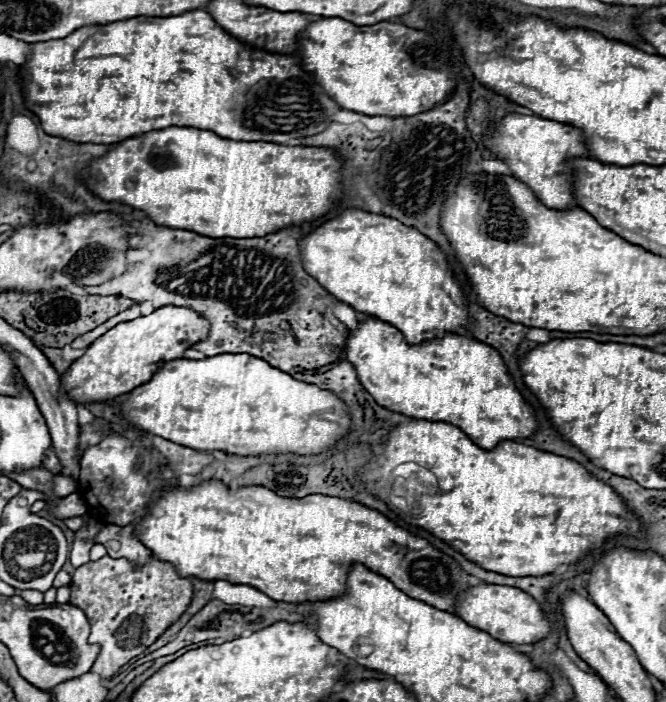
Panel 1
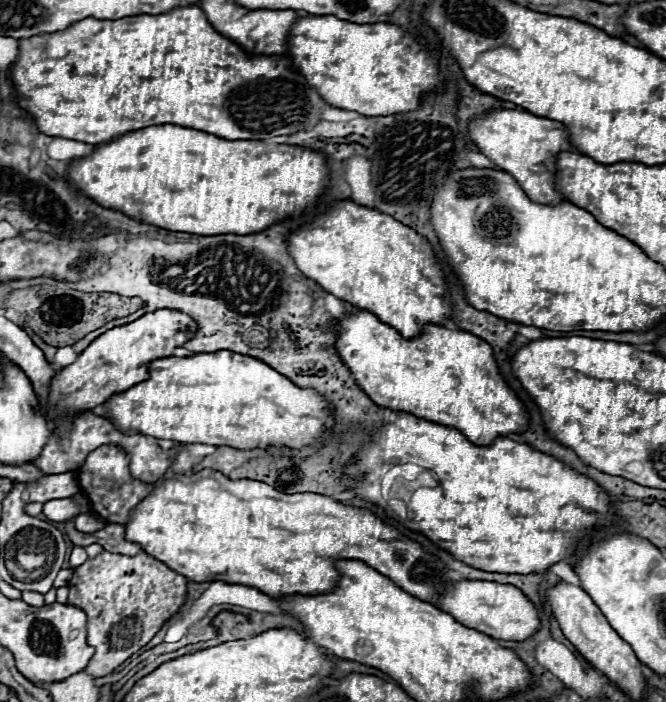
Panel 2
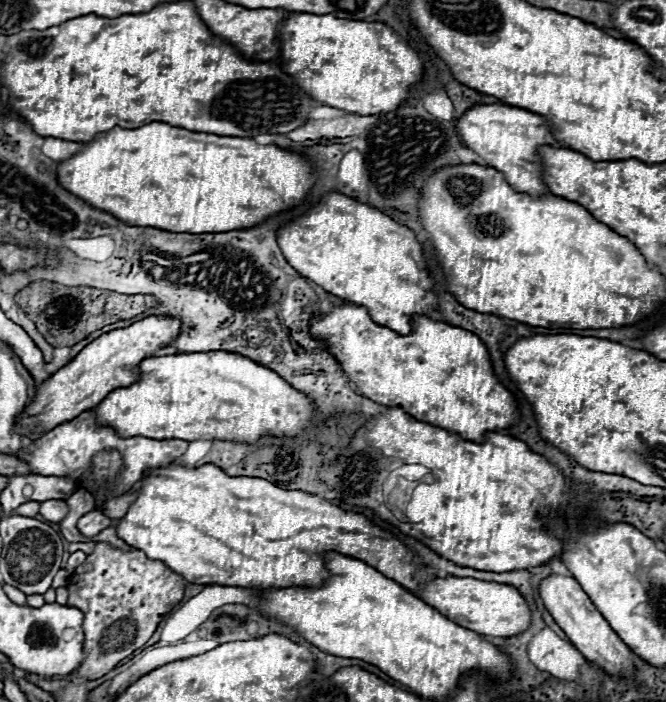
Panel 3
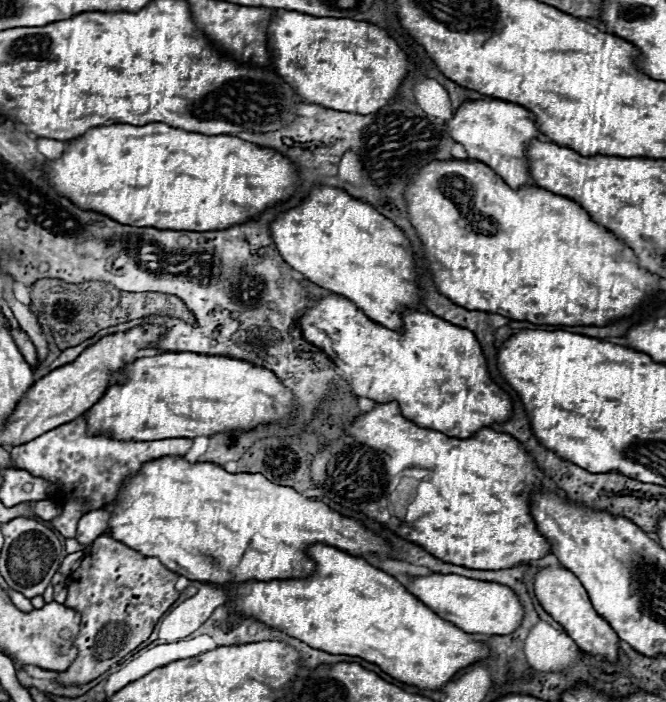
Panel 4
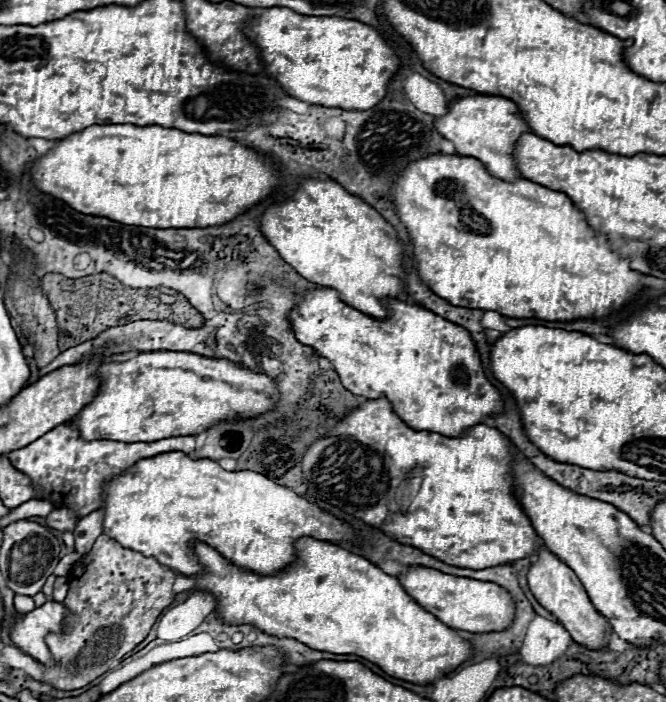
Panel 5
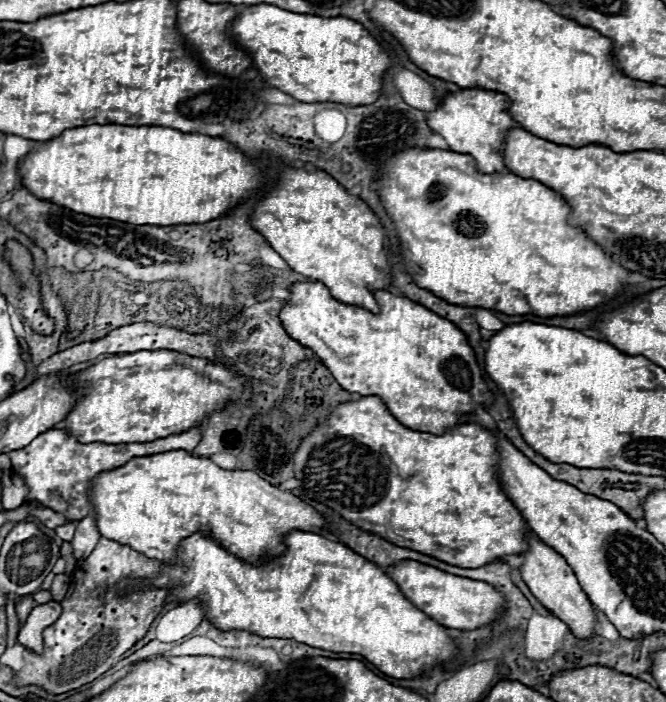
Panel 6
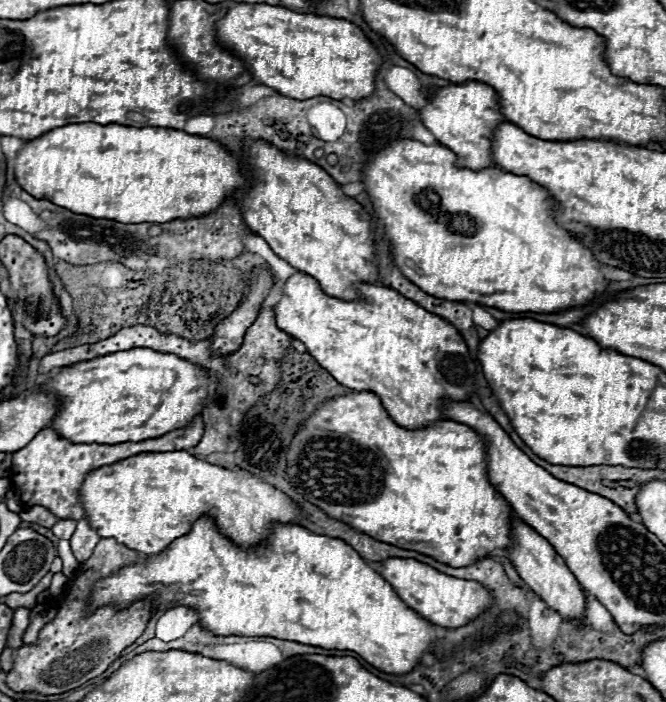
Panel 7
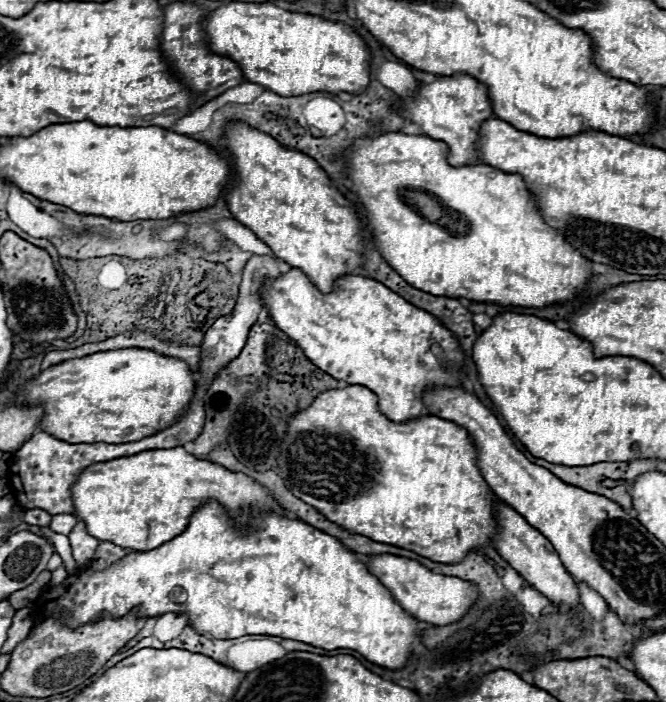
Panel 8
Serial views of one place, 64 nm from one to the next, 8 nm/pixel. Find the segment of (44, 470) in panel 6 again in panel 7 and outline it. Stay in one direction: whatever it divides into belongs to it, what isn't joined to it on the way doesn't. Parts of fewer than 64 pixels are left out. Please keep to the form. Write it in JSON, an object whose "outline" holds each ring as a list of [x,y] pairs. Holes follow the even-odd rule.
{"outline":[[[202,414],[194,416],[190,424],[184,428],[176,428],[154,442],[142,440],[142,442],[124,442],[124,444],[72,444],[58,436],[54,430],[44,428],[40,430],[24,448],[16,450],[12,454],[12,468],[10,468],[10,480],[16,488],[20,488],[20,500],[26,508],[32,506],[44,506],[58,518],[84,518],[84,510],[80,506],[78,490],[86,478],[86,474],[94,468],[100,468],[104,464],[114,464],[116,460],[124,460],[128,456],[136,456],[142,452],[170,452],[170,450],[184,450],[190,446],[196,446],[204,432],[204,420]]]}

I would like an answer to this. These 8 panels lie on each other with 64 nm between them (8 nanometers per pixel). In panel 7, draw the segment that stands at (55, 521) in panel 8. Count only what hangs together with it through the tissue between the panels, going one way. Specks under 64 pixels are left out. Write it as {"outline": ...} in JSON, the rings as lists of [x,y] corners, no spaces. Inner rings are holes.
{"outline":[[[58,520],[54,526],[52,526],[52,532],[58,536],[58,538],[70,538],[72,534],[74,534],[74,530],[76,530],[76,522],[74,520]]]}

